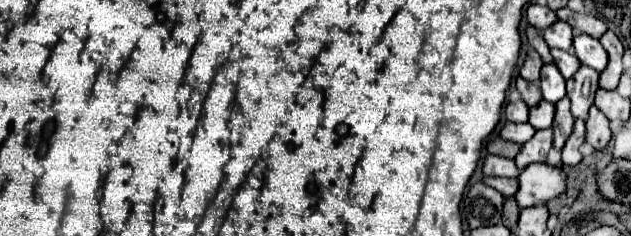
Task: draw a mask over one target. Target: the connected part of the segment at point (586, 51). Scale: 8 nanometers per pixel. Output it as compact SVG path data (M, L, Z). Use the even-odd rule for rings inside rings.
M576 35L574 37L574 53L578 55L582 65L588 65L596 71L604 71L608 65L608 53L600 45L600 41L590 35Z

